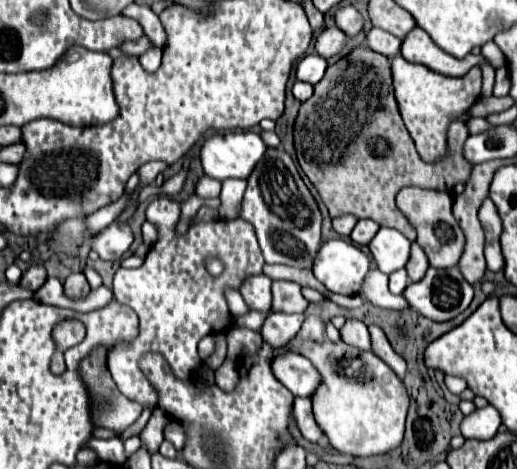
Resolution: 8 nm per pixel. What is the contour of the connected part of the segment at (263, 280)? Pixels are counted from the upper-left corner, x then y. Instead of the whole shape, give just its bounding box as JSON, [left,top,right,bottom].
[239,274,272,312]

